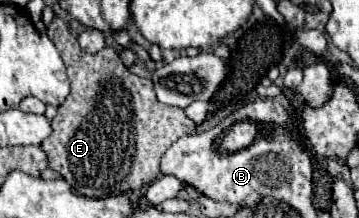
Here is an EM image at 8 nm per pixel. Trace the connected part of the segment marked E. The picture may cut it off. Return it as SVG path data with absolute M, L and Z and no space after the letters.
M53 17L53 21L47 25L47 37L57 47L71 81L71 93L59 105L57 115L51 121L53 133L41 143L41 149L49 157L49 167L61 173L63 179L85 197L121 195L127 191L137 191L147 187L161 173L159 171L161 155L179 137L193 135L197 123L191 121L183 109L161 103L155 97L153 83L149 79L129 73L129 69L121 63L119 55L111 47L105 47L95 55L83 53L79 49L77 39L69 33L67 25L59 17Z

